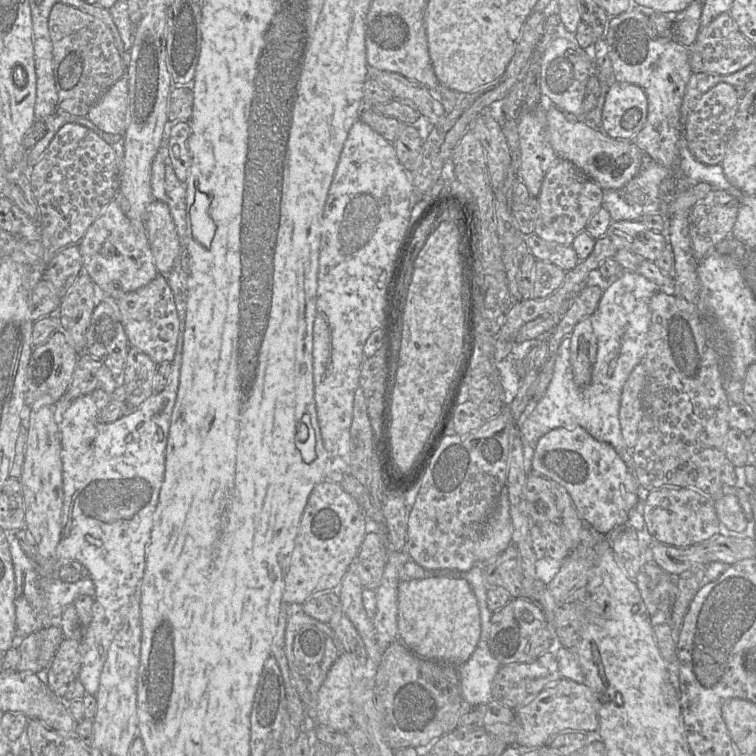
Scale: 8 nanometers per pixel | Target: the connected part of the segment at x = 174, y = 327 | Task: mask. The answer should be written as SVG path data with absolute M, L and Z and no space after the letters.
M158 274L149 284L113 300L119 309L129 345L146 353L156 364L171 362L176 353L180 321L166 276Z

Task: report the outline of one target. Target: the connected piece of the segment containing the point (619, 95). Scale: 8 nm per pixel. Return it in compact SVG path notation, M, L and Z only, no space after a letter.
M614 82L605 97L600 128L610 138L631 140L644 127L647 113L648 101L642 88Z

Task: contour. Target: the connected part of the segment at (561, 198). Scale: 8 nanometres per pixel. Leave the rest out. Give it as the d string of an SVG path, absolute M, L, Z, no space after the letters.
M558 159L547 171L537 198L540 211L534 234L547 242L572 245L576 235L585 230L591 216L602 207L603 189L572 163Z

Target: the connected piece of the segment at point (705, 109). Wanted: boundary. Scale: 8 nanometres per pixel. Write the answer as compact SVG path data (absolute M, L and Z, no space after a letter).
M719 83L697 101L688 115L685 139L692 155L706 165L721 164L731 138L738 109L736 89L727 83Z

